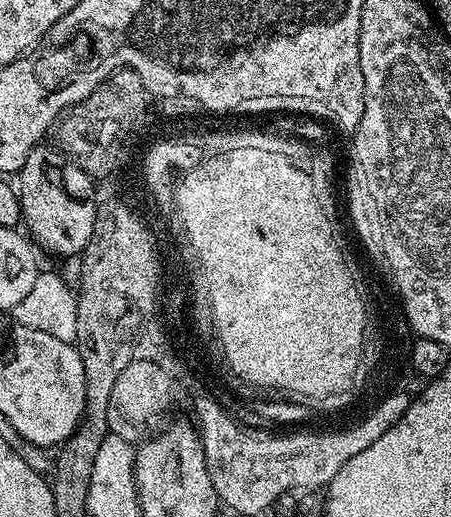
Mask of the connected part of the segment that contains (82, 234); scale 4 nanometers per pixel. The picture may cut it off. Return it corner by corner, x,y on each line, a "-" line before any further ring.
45,146
34,147
19,172
23,227
42,252
45,250
53,255
77,257
87,246
95,229
99,206
97,191
93,188
95,180
86,171
79,169
79,165
75,165
56,146

